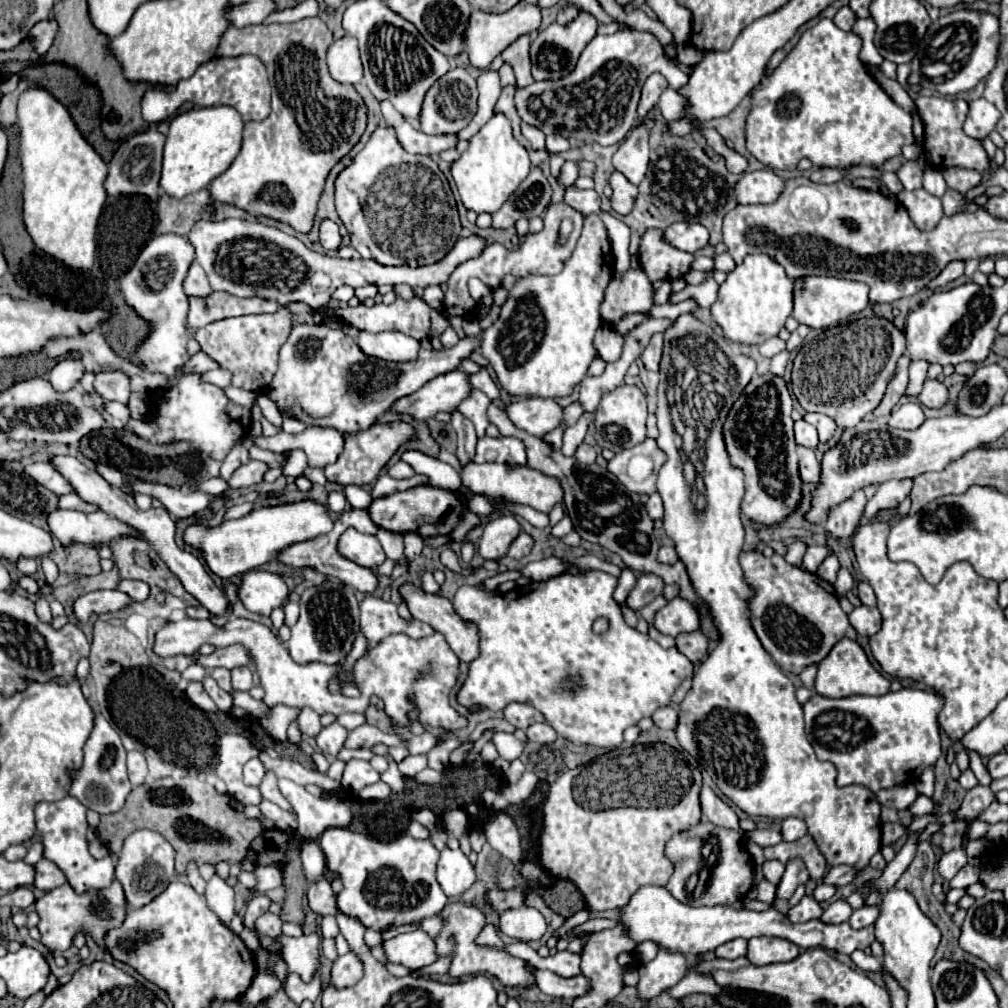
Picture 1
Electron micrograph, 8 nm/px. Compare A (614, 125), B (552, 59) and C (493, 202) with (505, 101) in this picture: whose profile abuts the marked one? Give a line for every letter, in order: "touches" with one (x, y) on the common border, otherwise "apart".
A: touches (515, 107)
B: apart
C: touches (509, 124)

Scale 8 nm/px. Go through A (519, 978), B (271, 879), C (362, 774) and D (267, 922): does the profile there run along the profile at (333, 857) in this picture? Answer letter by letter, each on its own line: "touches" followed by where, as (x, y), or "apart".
A: touches (443, 907)
B: apart
C: apart
D: apart

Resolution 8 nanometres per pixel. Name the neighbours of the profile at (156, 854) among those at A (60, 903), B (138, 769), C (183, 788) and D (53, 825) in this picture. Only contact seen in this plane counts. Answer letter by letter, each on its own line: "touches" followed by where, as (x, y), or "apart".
A: touches (123, 890)
B: apart
C: touches (160, 835)
D: touches (114, 871)

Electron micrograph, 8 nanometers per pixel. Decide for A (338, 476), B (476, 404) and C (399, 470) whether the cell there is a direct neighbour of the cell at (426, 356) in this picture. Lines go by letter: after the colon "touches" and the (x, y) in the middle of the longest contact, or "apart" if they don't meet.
A: touches (361, 430)
B: apart
C: apart

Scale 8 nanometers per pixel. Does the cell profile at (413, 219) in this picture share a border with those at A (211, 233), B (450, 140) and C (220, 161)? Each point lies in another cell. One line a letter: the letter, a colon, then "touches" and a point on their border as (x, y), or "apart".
A: touches (409, 265)
B: touches (404, 148)
C: apart

